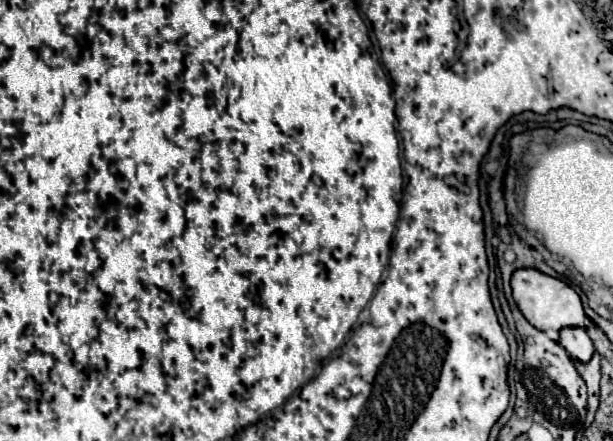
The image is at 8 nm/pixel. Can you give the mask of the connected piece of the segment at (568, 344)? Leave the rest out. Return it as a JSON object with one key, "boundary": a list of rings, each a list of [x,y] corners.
{"boundary":[[[562,328],[560,330],[560,344],[566,348],[566,352],[572,358],[580,360],[582,364],[590,362],[596,352],[594,344],[584,328]]]}

